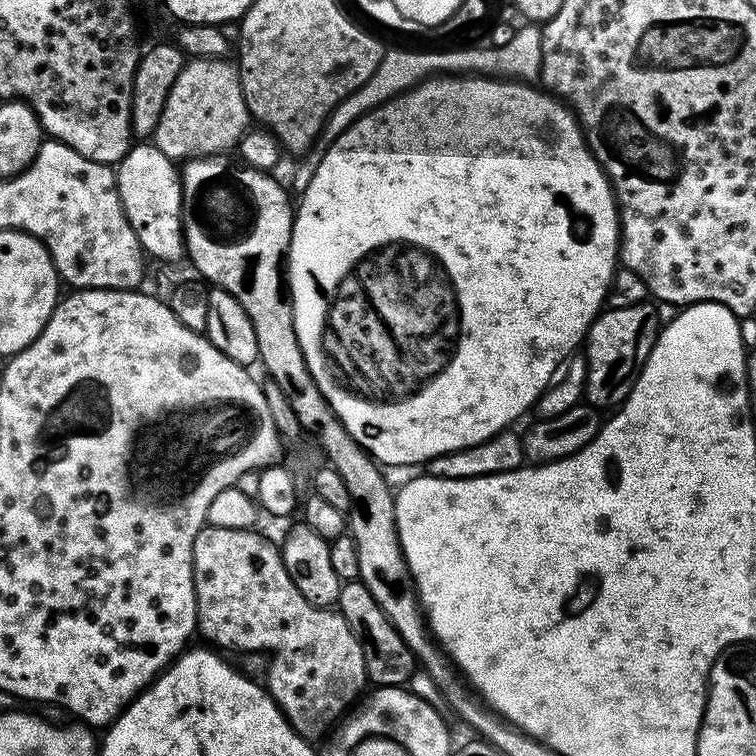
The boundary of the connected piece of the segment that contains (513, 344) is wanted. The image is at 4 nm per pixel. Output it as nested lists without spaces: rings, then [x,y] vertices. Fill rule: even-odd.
[[[437,74],[385,100],[365,116],[359,116],[339,138],[327,145],[328,153],[320,161],[315,161],[310,182],[302,189],[301,196],[304,197],[298,200],[294,208],[292,241],[286,253],[286,284],[290,289],[294,334],[298,338],[302,358],[306,358],[306,370],[316,381],[332,413],[339,418],[342,426],[346,426],[350,438],[354,438],[354,442],[363,446],[364,451],[381,465],[423,466],[427,460],[442,455],[444,451],[462,450],[505,431],[511,425],[508,423],[518,419],[527,408],[529,411],[553,383],[552,375],[556,367],[560,363],[563,365],[574,350],[581,347],[588,334],[588,327],[605,307],[614,283],[620,251],[620,213],[616,194],[598,161],[592,164],[592,180],[588,180],[588,172],[568,172],[568,176],[536,176],[536,172],[532,172],[532,156],[540,156],[540,152],[532,152],[532,124],[536,124],[536,112],[540,112],[540,108],[552,108],[552,104],[548,104],[548,100],[536,100],[536,96],[532,96],[532,86],[524,82],[489,78],[483,74]],[[520,104],[524,104],[524,112],[532,112],[532,116],[520,116]],[[536,180],[552,184],[552,192],[540,192],[540,196],[536,196],[536,192],[532,192],[532,184],[536,184]],[[340,276],[344,276],[344,282],[354,280],[362,294],[362,302],[354,302],[356,306],[362,306],[356,308],[356,316],[352,316],[358,322],[356,326],[362,332],[370,332],[374,340],[382,342],[382,396],[387,399],[384,405],[374,405],[374,398],[370,400],[360,392],[354,392],[348,380],[340,376],[340,372],[332,372],[326,364],[326,352],[324,358],[321,358],[322,288],[332,288]],[[438,334],[442,334],[440,338],[444,338],[446,344],[460,346],[456,360],[453,360],[448,371],[438,371],[442,367],[442,360],[426,342],[426,338],[436,338]],[[414,359],[424,364],[429,363],[437,370],[435,377],[426,381],[417,392],[395,400],[396,383],[403,380],[406,366]]]

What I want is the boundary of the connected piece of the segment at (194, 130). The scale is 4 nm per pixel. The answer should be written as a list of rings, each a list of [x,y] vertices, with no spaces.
[[[192,58],[173,82],[154,133],[154,143],[173,162],[201,154],[224,154],[235,149],[250,124],[237,69],[224,58]]]

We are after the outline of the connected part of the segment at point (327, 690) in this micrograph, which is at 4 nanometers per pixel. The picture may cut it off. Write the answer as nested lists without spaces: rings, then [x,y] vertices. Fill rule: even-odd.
[[[205,526],[194,538],[193,582],[196,587],[198,632],[209,640],[205,640],[209,645],[220,650],[237,648],[240,652],[269,652],[272,661],[268,664],[266,687],[272,693],[272,699],[285,702],[296,696],[294,727],[305,740],[316,742],[319,736],[327,734],[328,727],[344,711],[347,713],[361,699],[364,684],[369,683],[362,646],[338,610],[320,608],[302,598],[290,574],[286,574],[279,547],[258,533],[246,528]]]

